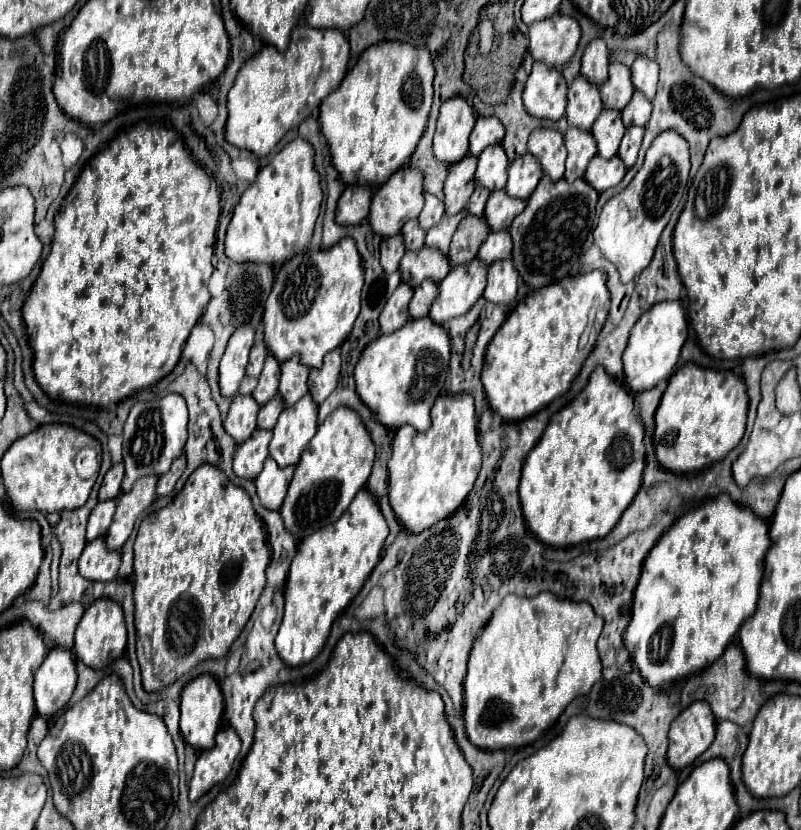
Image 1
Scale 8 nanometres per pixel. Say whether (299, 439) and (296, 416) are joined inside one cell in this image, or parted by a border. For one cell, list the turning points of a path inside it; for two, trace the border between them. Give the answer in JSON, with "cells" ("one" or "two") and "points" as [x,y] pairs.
{"cells":"one","points":[[295,428]]}

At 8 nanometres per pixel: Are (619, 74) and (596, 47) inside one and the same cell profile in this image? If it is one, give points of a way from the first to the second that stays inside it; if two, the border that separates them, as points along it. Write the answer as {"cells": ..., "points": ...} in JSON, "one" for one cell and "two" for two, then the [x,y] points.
{"cells":"two","points":[[599,87],[601,85],[604,85],[604,82],[609,78],[609,67],[612,59]]}

